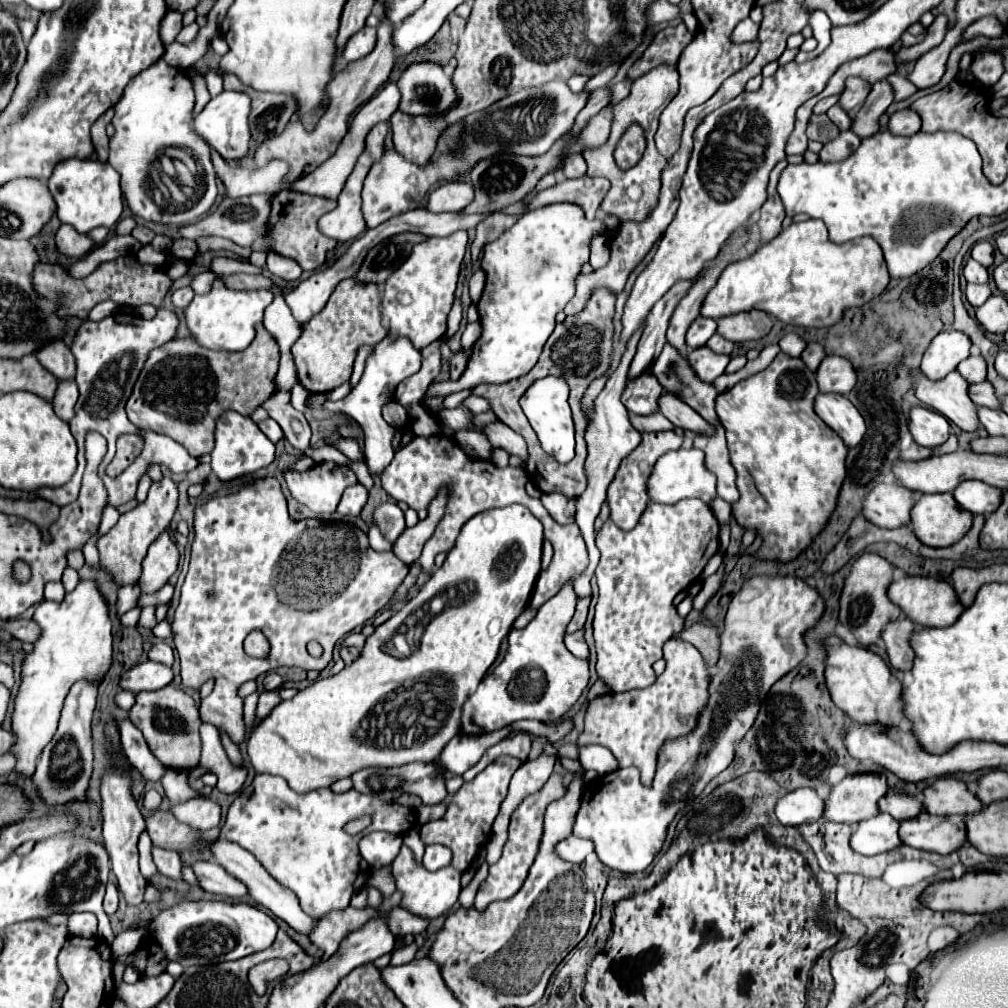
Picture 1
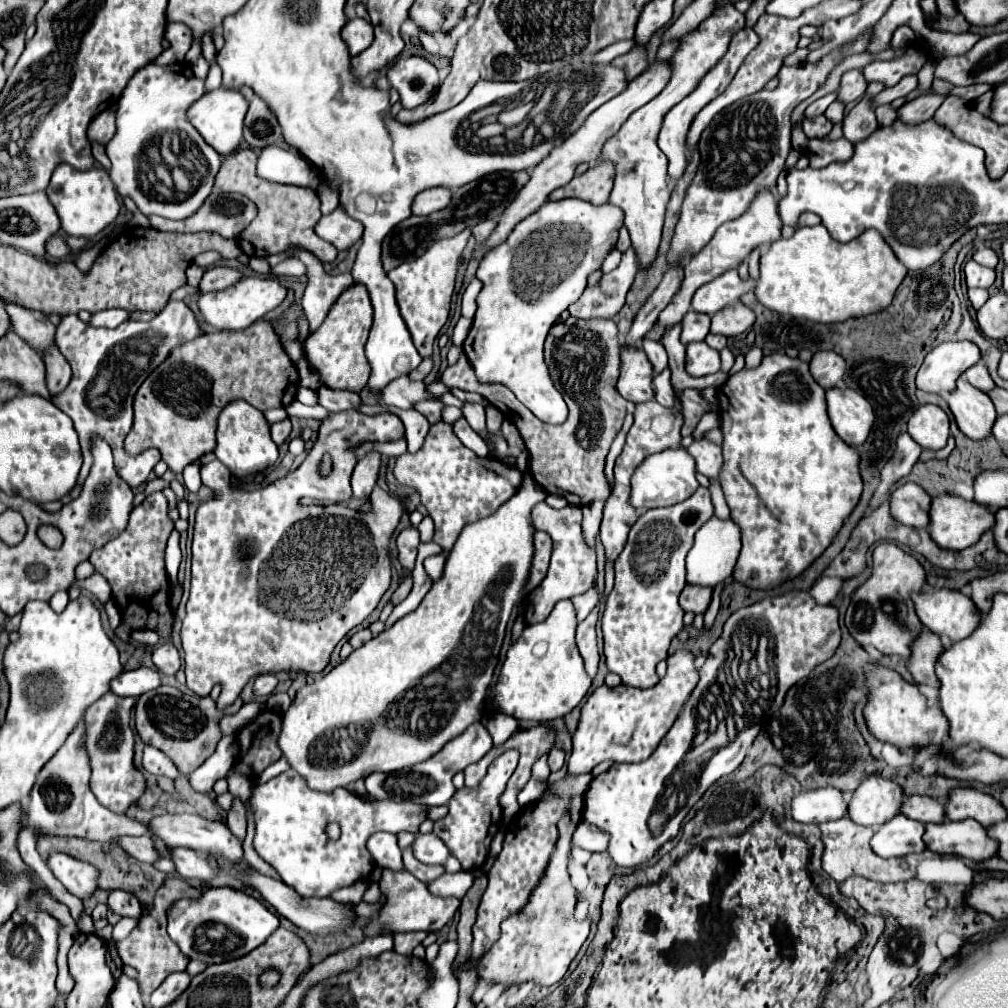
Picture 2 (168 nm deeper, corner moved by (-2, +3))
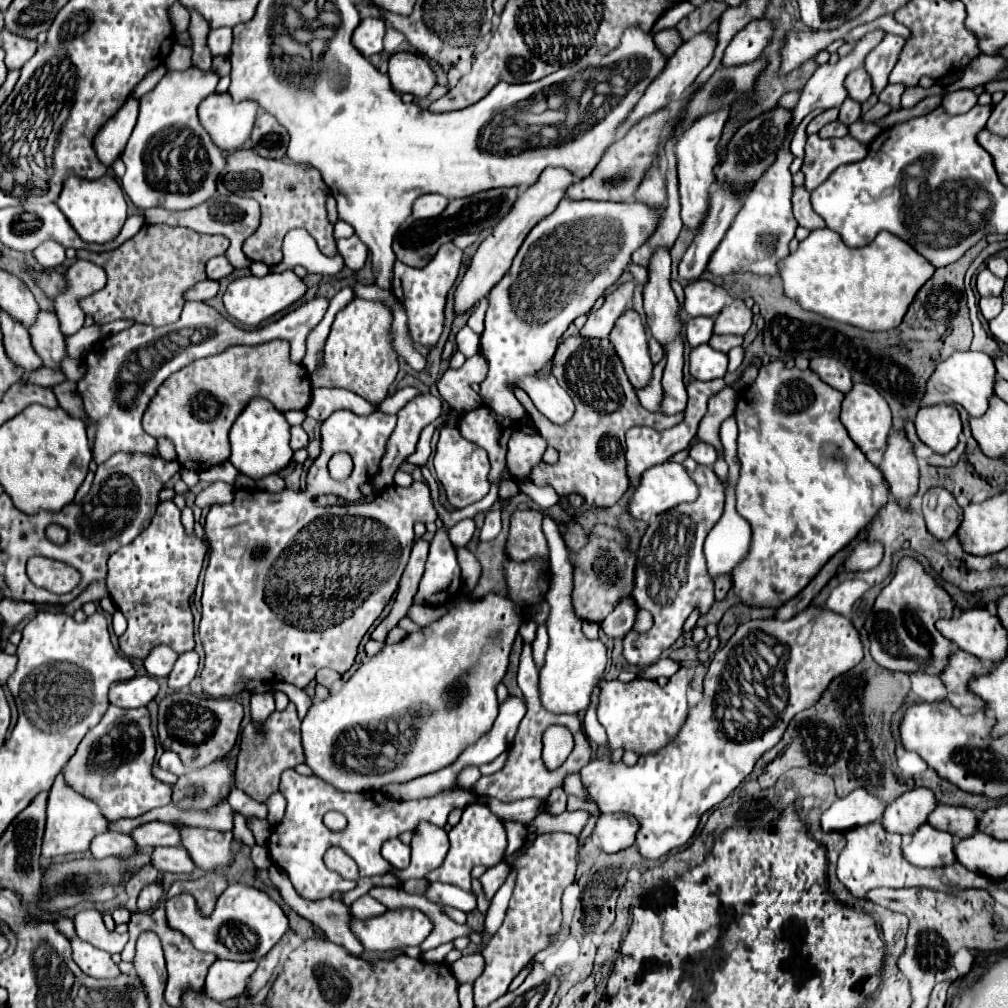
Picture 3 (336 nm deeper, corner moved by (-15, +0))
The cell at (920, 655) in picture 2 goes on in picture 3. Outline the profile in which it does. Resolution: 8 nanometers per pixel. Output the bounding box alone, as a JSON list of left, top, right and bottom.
[942,648,990,708]

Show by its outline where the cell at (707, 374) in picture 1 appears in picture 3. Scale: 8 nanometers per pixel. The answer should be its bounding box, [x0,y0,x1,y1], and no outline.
[690,344,728,380]

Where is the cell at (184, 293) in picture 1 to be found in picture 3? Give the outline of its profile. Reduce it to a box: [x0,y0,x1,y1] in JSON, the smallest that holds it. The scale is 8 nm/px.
[206,256,234,280]

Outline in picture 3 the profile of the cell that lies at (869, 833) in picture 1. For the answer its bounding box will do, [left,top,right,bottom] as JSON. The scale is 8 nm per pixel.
[904,824,956,868]

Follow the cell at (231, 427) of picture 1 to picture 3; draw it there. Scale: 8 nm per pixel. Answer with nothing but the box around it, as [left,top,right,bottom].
[230,398,292,480]

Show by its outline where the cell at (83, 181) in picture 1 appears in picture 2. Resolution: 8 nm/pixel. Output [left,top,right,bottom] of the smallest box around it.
[47,163,121,237]

